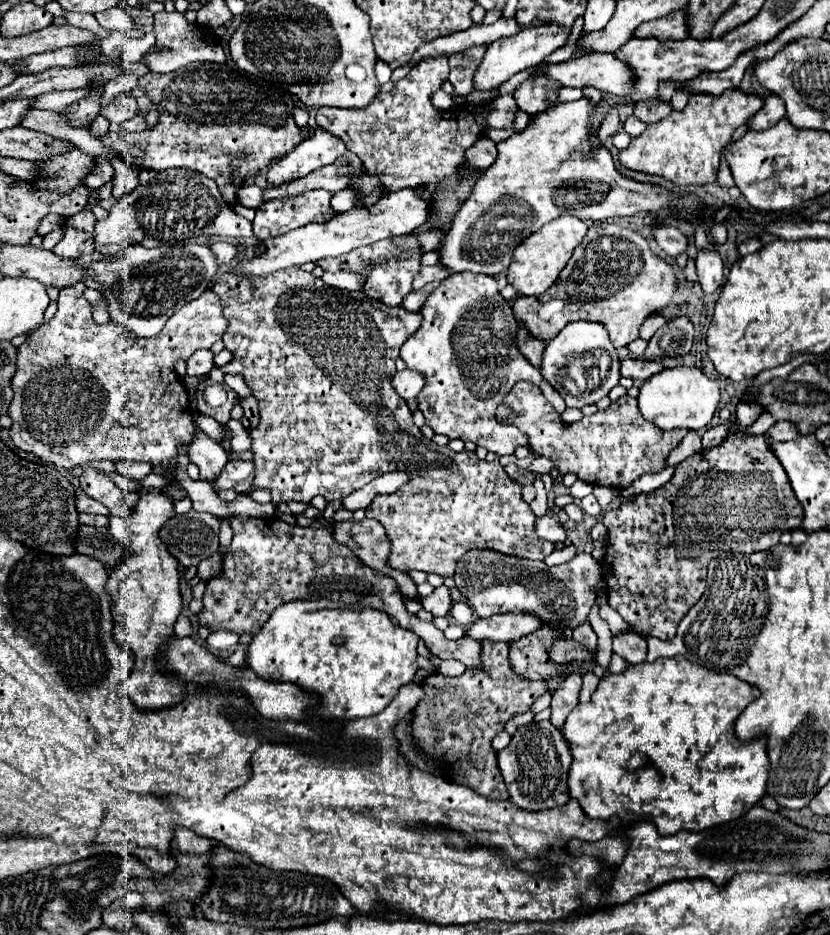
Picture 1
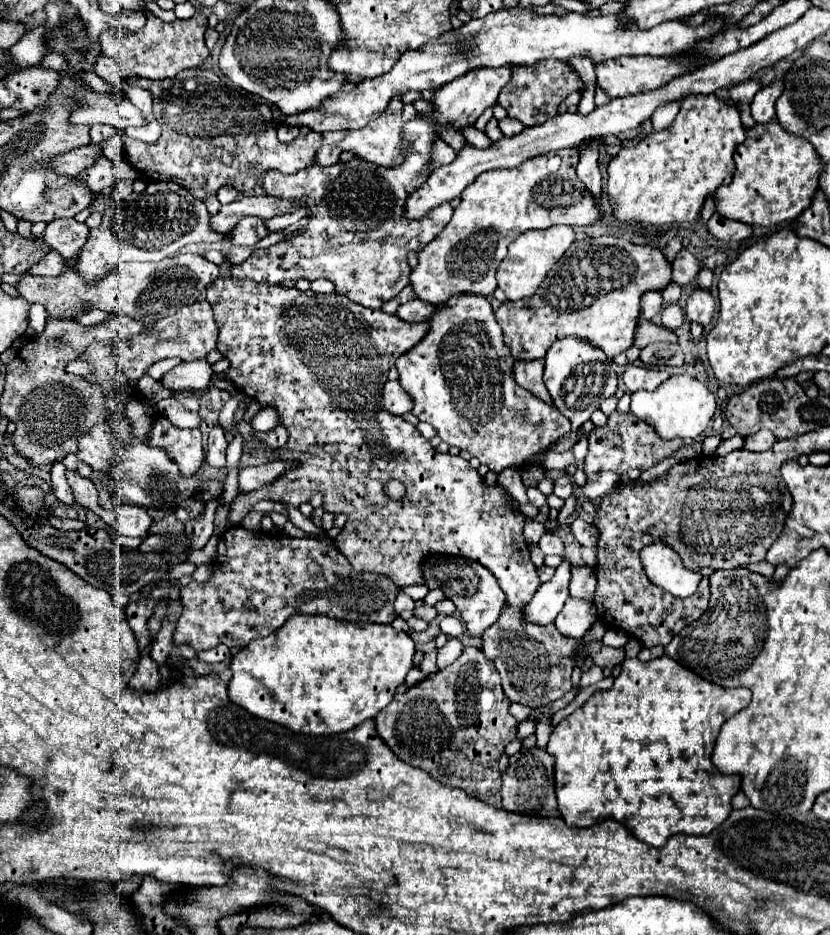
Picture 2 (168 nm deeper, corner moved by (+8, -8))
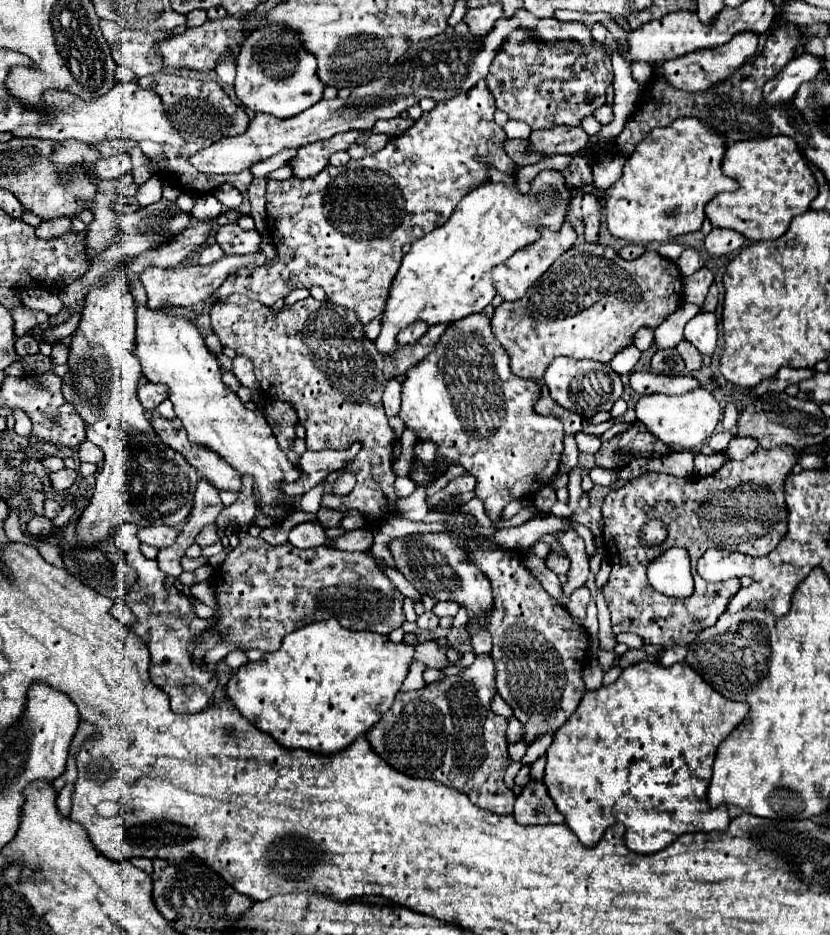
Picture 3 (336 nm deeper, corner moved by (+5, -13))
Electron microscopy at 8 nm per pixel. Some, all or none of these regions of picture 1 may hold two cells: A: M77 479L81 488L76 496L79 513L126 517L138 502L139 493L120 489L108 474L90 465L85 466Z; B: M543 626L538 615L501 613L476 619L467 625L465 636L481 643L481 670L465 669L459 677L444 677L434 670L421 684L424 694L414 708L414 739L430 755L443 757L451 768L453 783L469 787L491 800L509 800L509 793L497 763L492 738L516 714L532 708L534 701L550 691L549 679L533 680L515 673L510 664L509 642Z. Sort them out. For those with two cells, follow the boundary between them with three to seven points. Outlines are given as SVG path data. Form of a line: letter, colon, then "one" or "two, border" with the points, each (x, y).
A: two, border (80, 491), (99, 500), (111, 513)
B: two, border (508, 642), (484, 640), (481, 644)

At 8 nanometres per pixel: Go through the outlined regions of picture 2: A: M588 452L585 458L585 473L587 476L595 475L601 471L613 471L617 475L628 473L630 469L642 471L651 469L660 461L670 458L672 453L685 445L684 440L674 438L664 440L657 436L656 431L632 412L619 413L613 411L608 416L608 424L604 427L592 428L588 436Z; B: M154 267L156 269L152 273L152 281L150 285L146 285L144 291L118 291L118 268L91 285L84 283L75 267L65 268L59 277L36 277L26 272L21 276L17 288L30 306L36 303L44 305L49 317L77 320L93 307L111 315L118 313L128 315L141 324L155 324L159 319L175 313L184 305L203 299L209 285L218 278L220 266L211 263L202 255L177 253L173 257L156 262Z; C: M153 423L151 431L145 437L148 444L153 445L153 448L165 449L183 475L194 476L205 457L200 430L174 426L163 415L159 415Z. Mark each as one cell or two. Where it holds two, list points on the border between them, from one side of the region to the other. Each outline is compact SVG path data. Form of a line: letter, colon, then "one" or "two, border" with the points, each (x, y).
A: one
B: one
C: one

